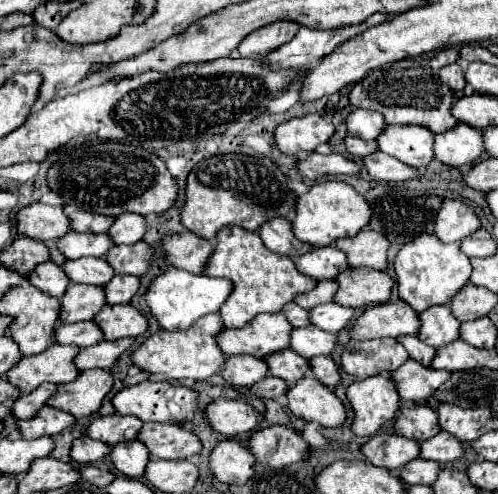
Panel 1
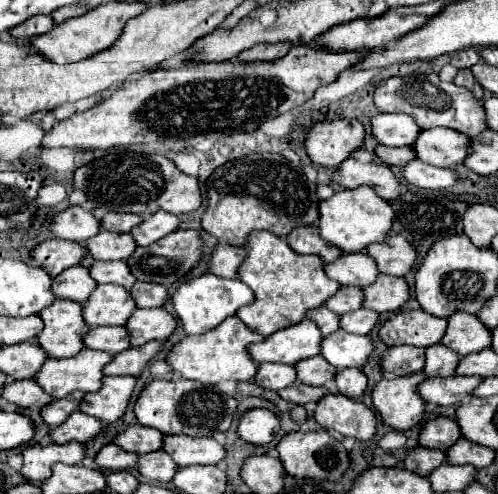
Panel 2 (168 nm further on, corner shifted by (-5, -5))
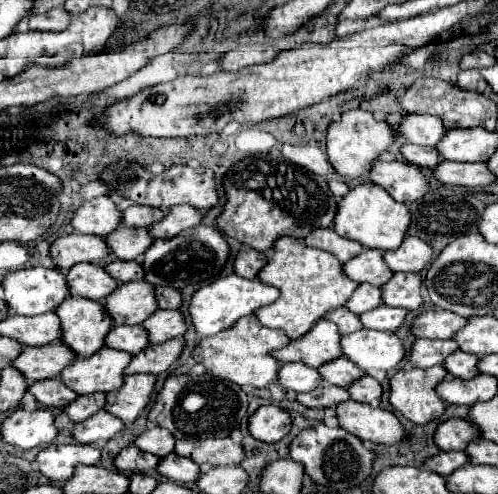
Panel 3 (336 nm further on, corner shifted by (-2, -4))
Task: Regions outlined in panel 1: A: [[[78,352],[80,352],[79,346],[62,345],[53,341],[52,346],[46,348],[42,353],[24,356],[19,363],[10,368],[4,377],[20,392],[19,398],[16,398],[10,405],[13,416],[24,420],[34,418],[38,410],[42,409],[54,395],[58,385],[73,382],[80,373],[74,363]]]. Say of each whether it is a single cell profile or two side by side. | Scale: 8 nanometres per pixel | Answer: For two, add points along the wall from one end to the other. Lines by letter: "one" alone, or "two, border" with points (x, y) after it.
A: two, border (57, 385), (53, 382), (44, 382), (28, 393), (20, 394)

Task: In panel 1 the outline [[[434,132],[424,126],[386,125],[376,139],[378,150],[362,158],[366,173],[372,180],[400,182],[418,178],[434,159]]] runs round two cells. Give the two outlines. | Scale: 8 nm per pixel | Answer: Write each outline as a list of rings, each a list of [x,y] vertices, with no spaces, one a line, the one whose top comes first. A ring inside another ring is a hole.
[[[386,125],[376,141],[379,151],[423,171],[434,159],[434,136],[424,126]]]
[[[379,150],[362,158],[366,173],[372,180],[383,182],[400,182],[418,178],[421,170],[407,166],[398,158],[384,154]]]

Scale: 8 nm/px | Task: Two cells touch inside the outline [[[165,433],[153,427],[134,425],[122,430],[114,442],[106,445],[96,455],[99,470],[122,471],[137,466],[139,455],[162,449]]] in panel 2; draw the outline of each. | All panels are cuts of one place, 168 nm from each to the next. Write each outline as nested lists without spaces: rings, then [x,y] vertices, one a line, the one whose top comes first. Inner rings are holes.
[[[137,424],[122,430],[114,438],[114,443],[125,451],[145,455],[162,449],[164,435],[165,433],[156,430],[156,428]]]
[[[113,442],[101,449],[95,460],[99,470],[106,472],[122,471],[130,467],[135,468],[139,454],[125,451]]]

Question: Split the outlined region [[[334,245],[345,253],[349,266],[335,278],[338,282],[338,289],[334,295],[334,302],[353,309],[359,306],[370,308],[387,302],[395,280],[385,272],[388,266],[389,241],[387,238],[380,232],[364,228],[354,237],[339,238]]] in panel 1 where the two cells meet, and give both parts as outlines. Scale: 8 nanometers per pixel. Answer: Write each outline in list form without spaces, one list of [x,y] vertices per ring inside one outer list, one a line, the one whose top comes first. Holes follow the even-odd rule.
[[[364,228],[354,237],[339,238],[334,245],[345,253],[349,267],[385,271],[388,266],[389,241],[380,232]]]
[[[346,268],[336,276],[338,289],[334,295],[334,302],[341,306],[370,308],[387,302],[394,284],[385,271],[372,268]]]

